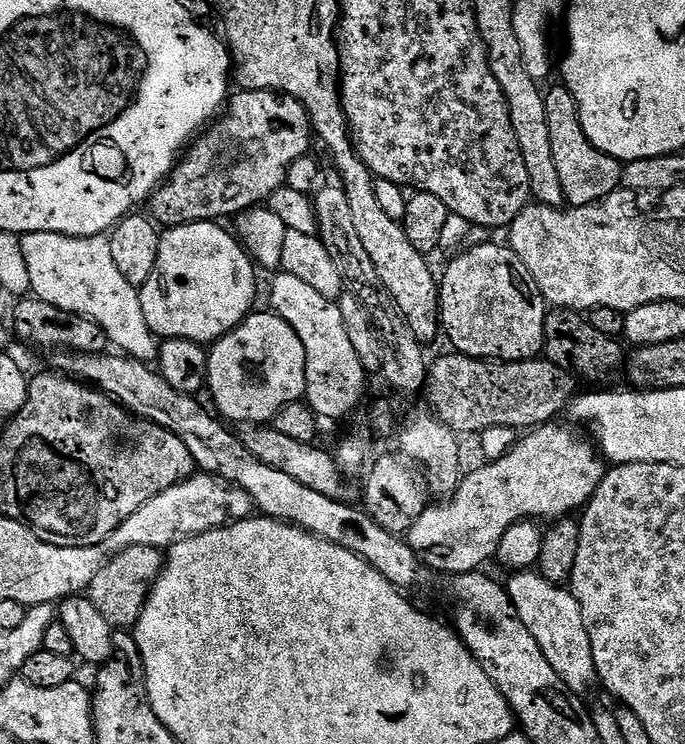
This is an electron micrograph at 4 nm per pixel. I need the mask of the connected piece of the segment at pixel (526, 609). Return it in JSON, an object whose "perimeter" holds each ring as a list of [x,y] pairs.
{"perimeter":[[[536,570],[518,572],[507,578],[508,597],[516,607],[516,617],[522,626],[526,626],[526,630],[530,630],[530,634],[534,634],[534,642],[542,646],[546,662],[554,666],[554,674],[558,674],[558,678],[562,678],[562,682],[566,682],[572,692],[584,694],[592,683],[597,683],[598,677],[590,650],[590,634],[586,634],[582,610],[571,591],[567,587],[550,583]]]}

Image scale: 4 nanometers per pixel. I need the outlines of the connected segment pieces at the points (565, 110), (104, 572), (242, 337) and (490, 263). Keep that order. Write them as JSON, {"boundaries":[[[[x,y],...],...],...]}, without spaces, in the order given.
{"boundaries":[[[[563,86],[547,89],[544,101],[546,122],[550,126],[550,146],[554,150],[554,162],[558,166],[558,179],[562,181],[565,201],[571,207],[585,208],[617,191],[624,179],[621,161],[598,150],[598,146],[594,146],[590,138],[586,138],[586,130],[582,130],[580,115],[570,90]]],[[[130,546],[115,553],[104,563],[102,570],[98,570],[86,595],[94,602],[94,606],[98,606],[98,610],[102,610],[113,629],[128,630],[136,625],[160,571],[164,569],[165,559],[165,553],[154,546]]],[[[271,310],[253,311],[233,332],[227,332],[208,348],[206,388],[209,393],[212,391],[215,411],[233,425],[267,425],[282,406],[304,400],[307,385],[302,339]]],[[[484,241],[483,244],[471,245],[468,251],[461,251],[446,268],[444,274],[441,273],[440,286],[440,314],[441,327],[444,336],[450,340],[453,348],[459,355],[474,357],[481,360],[490,360],[493,362],[508,363],[510,361],[526,361],[537,359],[544,349],[544,334],[545,334],[545,318],[548,313],[548,306],[544,303],[544,297],[541,296],[537,288],[537,284],[533,280],[533,276],[527,270],[526,266],[522,265],[522,260],[514,254],[509,245],[491,244],[491,241]]]]}

